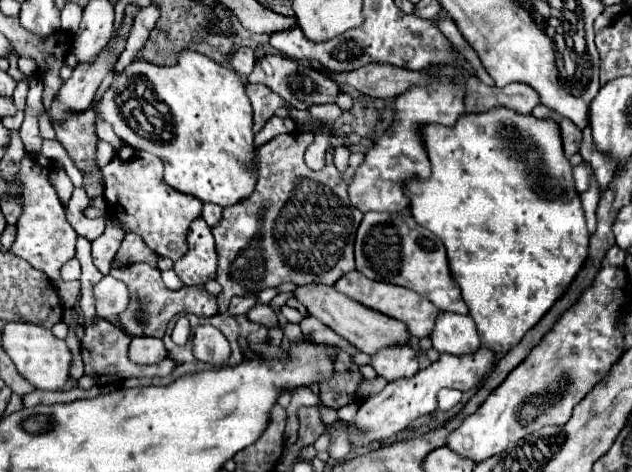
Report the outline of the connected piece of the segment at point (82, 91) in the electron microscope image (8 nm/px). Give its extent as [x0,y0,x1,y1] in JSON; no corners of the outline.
[50,47,118,121]

